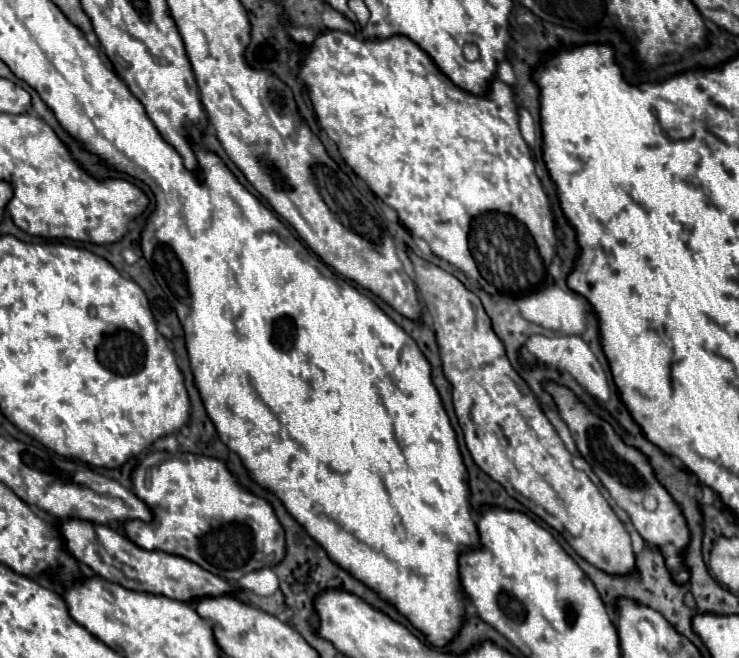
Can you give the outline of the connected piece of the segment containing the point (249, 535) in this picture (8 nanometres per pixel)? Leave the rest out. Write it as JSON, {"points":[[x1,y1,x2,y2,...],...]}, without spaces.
{"points":[[150,452,132,470,132,492,150,508,152,520,126,520,122,528,126,538,144,550,182,556,230,582,284,558,284,530,280,522,276,526,272,506,248,492,224,460,190,452]]}

